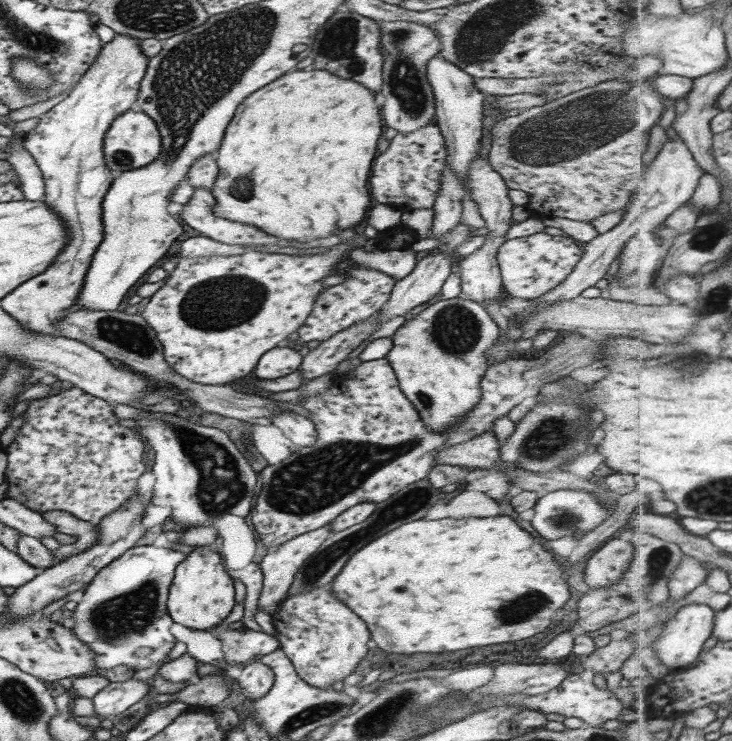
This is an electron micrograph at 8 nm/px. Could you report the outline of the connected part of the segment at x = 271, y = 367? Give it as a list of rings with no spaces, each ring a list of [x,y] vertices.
[[[273,347],[259,357],[250,377],[261,380],[279,378],[295,372],[301,361],[301,351],[289,347]]]

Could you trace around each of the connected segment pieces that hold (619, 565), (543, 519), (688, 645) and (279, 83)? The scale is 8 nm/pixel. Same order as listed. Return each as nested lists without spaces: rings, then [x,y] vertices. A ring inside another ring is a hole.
[[[625,526],[616,538],[613,537],[603,543],[587,560],[584,582],[591,589],[598,589],[617,582],[630,565],[631,552],[633,552],[633,545],[628,539]]]
[[[554,490],[536,500],[533,505],[534,515],[531,520],[533,530],[545,540],[557,540],[563,536],[577,536],[593,530],[610,515],[610,510],[598,501],[598,498],[584,490]]]
[[[688,604],[678,608],[668,619],[659,639],[655,643],[645,645],[659,658],[669,671],[678,671],[693,666],[702,655],[705,642],[712,636],[715,626],[716,610],[707,604]]]
[[[327,70],[287,72],[249,94],[237,106],[215,150],[217,175],[210,189],[215,200],[213,210],[221,218],[257,226],[265,234],[283,240],[305,242],[335,234],[337,228],[351,228],[363,222],[372,206],[367,194],[367,174],[383,129],[380,105],[375,106],[373,94],[363,86],[337,78]]]

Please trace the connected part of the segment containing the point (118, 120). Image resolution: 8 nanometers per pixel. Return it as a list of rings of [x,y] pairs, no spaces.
[[[127,109],[115,117],[102,138],[102,153],[105,167],[115,176],[119,176],[127,170],[147,166],[147,163],[155,161],[160,153],[160,136],[153,122],[144,112],[134,112]]]

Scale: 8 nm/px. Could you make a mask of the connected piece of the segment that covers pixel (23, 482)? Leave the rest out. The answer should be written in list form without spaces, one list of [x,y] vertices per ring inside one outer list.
[[[73,386],[24,402],[19,410],[23,425],[4,450],[7,497],[40,515],[50,510],[64,510],[79,520],[96,523],[102,516],[116,511],[127,499],[139,495],[135,481],[145,470],[145,442],[135,429],[117,425],[119,418],[111,412],[111,405]]]

